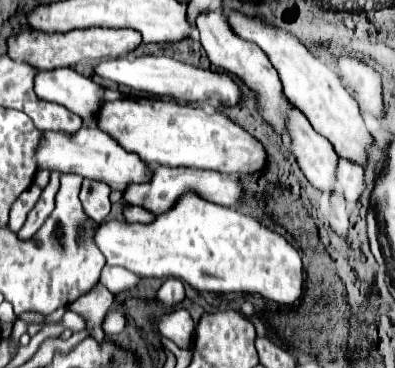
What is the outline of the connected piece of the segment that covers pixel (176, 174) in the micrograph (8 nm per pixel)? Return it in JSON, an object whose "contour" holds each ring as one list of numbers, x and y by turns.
{"contour":[[151,166,151,178,149,182,141,184,129,184,123,190,123,200,127,204,143,206,155,214,167,213,175,202,185,194,185,192,195,192,203,200,209,200,219,206,235,206,241,202,241,182,237,176,227,176,221,172,213,170,195,170,195,168,165,168,165,166]]}

